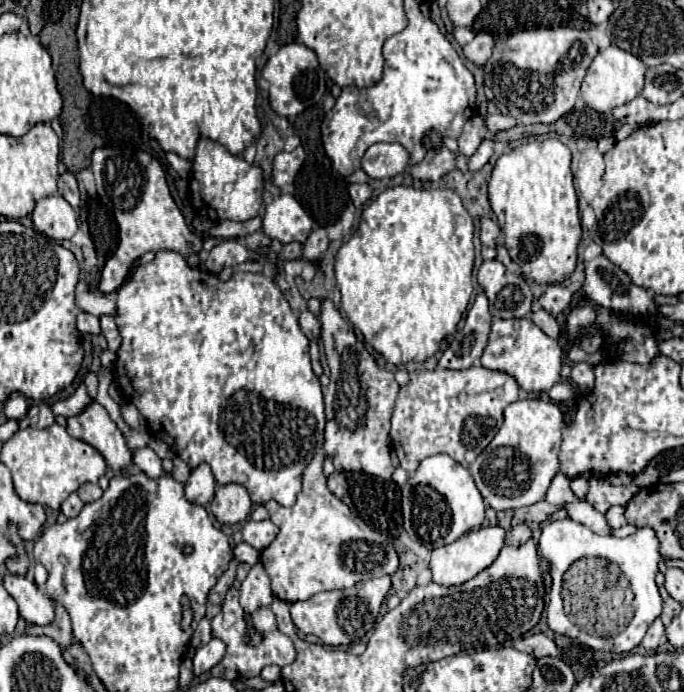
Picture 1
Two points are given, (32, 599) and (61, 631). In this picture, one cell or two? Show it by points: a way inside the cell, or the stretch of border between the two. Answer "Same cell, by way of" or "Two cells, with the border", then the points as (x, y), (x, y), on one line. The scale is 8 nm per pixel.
Two cells, with the border (24, 624), (51, 624), (54, 621), (55, 614), (53, 601)

